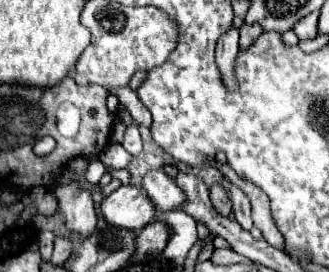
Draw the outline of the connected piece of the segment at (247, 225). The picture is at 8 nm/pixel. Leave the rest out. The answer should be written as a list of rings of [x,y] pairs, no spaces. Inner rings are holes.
[[[230,181],[224,183],[224,189],[226,189],[226,193],[228,193],[230,201],[232,201],[232,211],[236,215],[236,221],[240,223],[242,229],[250,231],[252,229],[252,217],[250,217],[250,201],[248,201],[248,197]]]

